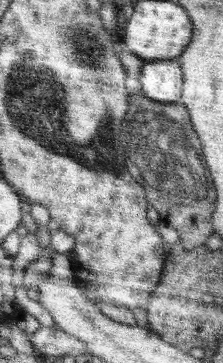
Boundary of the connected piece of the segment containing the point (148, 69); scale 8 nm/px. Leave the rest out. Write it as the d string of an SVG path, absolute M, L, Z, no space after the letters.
M175 60L149 62L143 65L139 77L142 91L147 98L164 103L175 103L180 99L183 75L180 64Z

